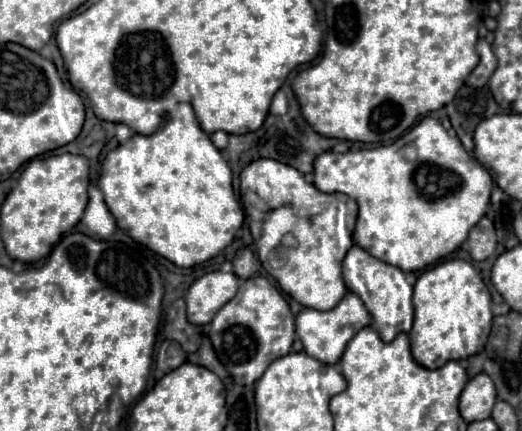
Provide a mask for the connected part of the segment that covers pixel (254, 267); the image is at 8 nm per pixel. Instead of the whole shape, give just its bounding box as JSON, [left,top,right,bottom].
[234,249,260,279]

